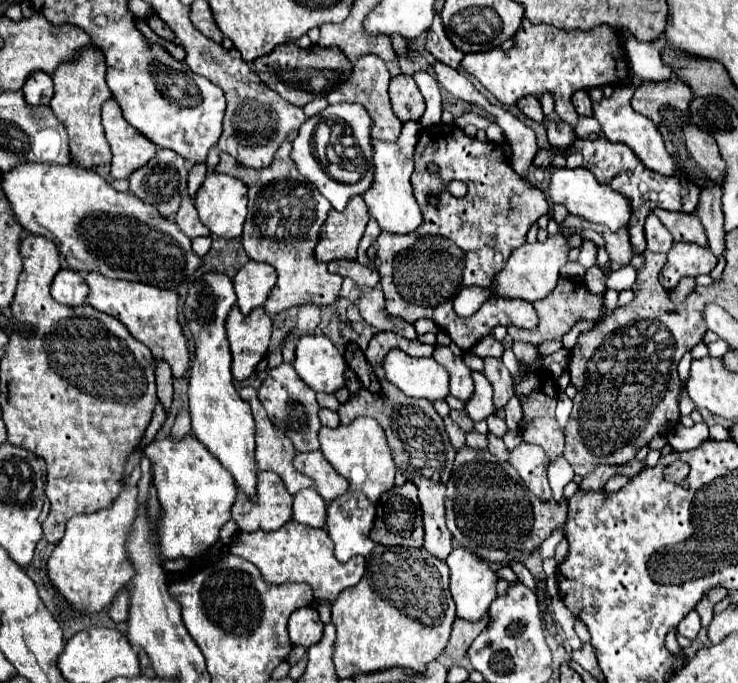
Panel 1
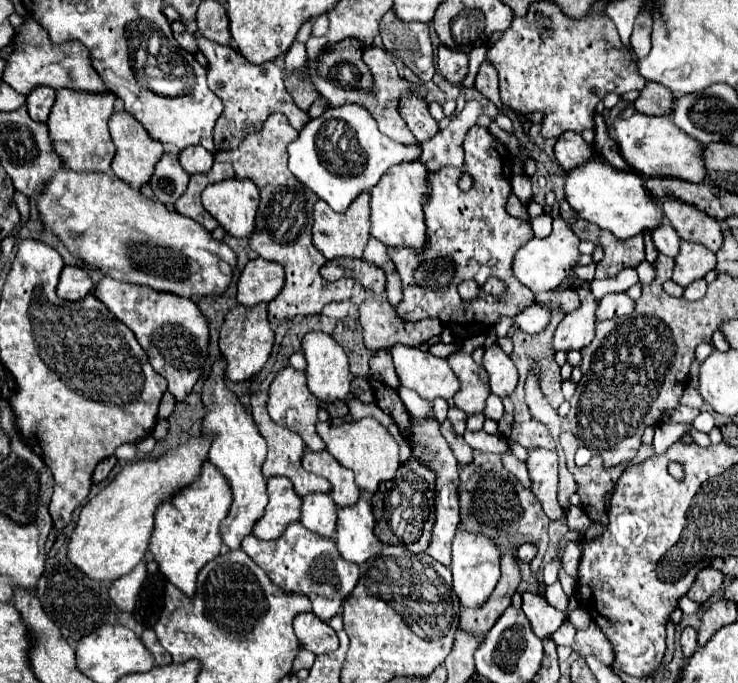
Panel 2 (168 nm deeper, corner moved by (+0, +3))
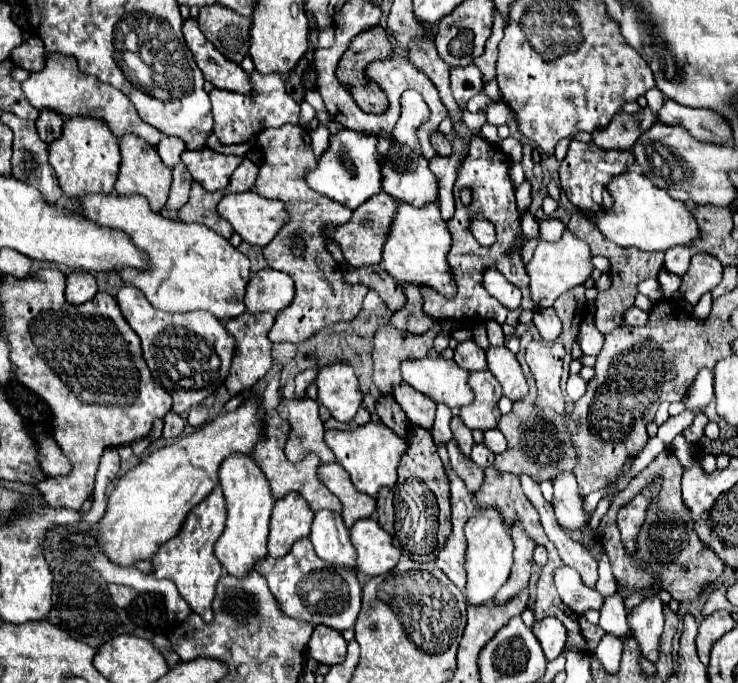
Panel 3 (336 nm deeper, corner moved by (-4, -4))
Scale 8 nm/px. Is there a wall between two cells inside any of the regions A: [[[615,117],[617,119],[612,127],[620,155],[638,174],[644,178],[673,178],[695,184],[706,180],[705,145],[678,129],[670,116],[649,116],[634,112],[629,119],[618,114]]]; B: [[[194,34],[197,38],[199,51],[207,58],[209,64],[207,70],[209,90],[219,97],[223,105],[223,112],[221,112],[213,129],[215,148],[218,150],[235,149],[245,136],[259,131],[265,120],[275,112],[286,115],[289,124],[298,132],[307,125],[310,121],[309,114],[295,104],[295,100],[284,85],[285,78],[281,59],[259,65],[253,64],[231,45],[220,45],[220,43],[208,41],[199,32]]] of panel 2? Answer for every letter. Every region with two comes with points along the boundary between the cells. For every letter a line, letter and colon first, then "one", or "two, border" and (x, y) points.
A: one
B: one

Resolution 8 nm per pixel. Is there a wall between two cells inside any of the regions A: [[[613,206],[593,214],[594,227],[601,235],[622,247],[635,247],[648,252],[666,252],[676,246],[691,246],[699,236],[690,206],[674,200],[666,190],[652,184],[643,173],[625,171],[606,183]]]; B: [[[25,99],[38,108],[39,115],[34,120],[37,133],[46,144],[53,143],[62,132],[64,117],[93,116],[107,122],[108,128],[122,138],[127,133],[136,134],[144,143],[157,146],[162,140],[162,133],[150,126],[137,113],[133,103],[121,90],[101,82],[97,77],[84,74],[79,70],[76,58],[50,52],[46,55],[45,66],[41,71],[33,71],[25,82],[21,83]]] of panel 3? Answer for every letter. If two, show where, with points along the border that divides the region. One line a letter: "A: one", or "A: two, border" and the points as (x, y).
A: one
B: two, border (39, 111), (45, 108), (53, 109), (63, 117)

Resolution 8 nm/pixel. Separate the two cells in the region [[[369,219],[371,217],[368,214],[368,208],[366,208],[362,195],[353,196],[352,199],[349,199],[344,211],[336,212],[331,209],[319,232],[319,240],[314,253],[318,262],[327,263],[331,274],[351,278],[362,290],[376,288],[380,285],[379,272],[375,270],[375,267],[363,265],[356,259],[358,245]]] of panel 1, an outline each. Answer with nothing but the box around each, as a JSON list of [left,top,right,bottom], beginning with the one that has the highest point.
[[315,195,371,263],[327,260,380,290]]

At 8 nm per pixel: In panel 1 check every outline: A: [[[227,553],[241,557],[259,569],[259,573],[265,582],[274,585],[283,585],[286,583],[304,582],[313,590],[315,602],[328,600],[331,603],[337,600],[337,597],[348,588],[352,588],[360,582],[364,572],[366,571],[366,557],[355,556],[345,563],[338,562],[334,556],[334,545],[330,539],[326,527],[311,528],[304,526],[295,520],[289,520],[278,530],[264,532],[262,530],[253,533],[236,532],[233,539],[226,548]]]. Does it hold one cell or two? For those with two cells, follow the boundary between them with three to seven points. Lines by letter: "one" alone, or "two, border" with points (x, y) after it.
A: one

